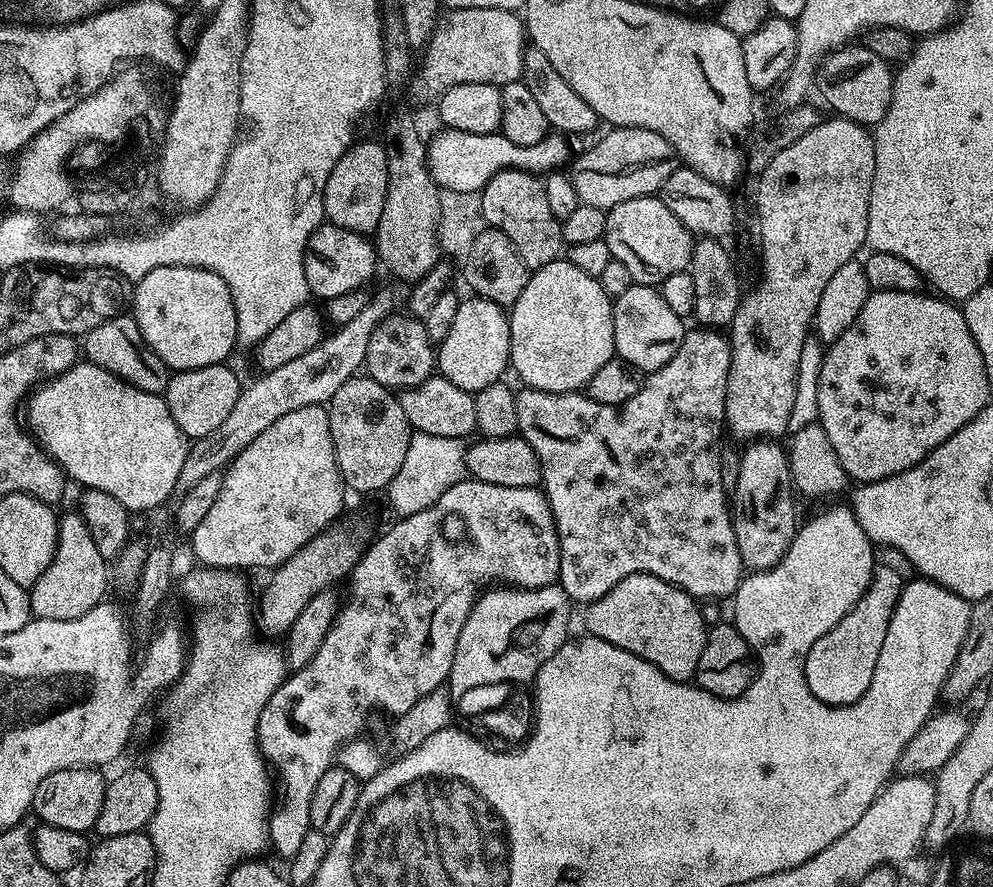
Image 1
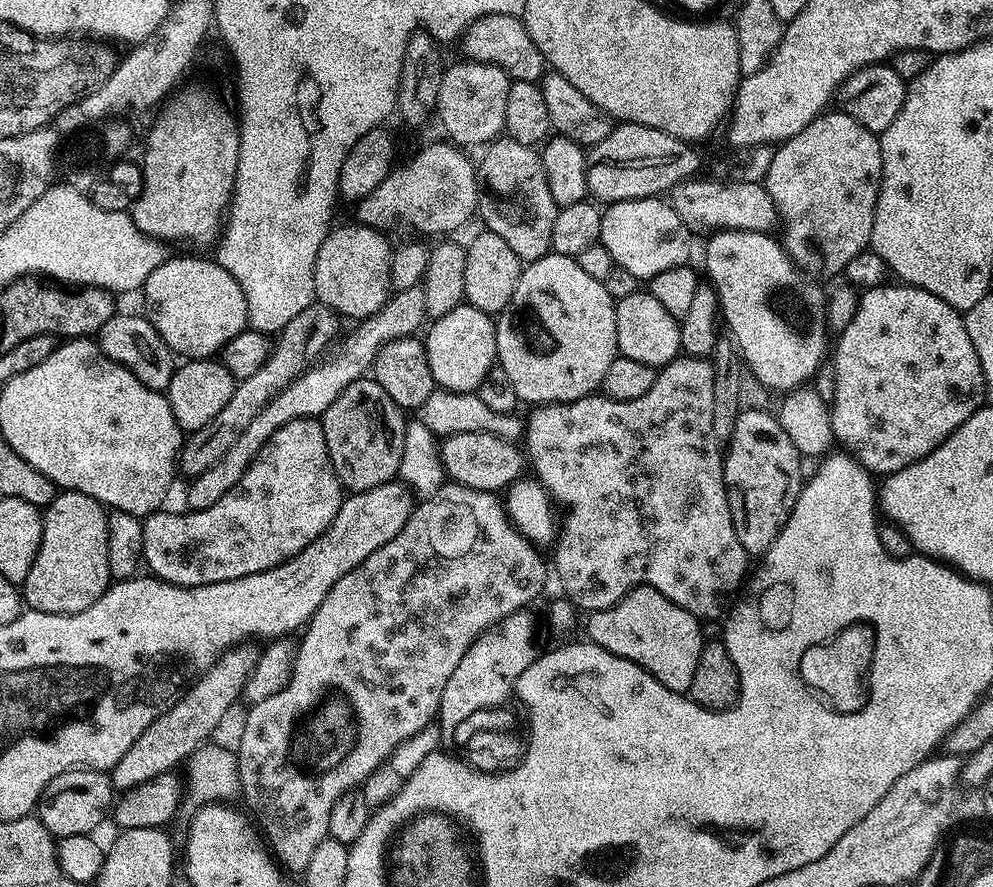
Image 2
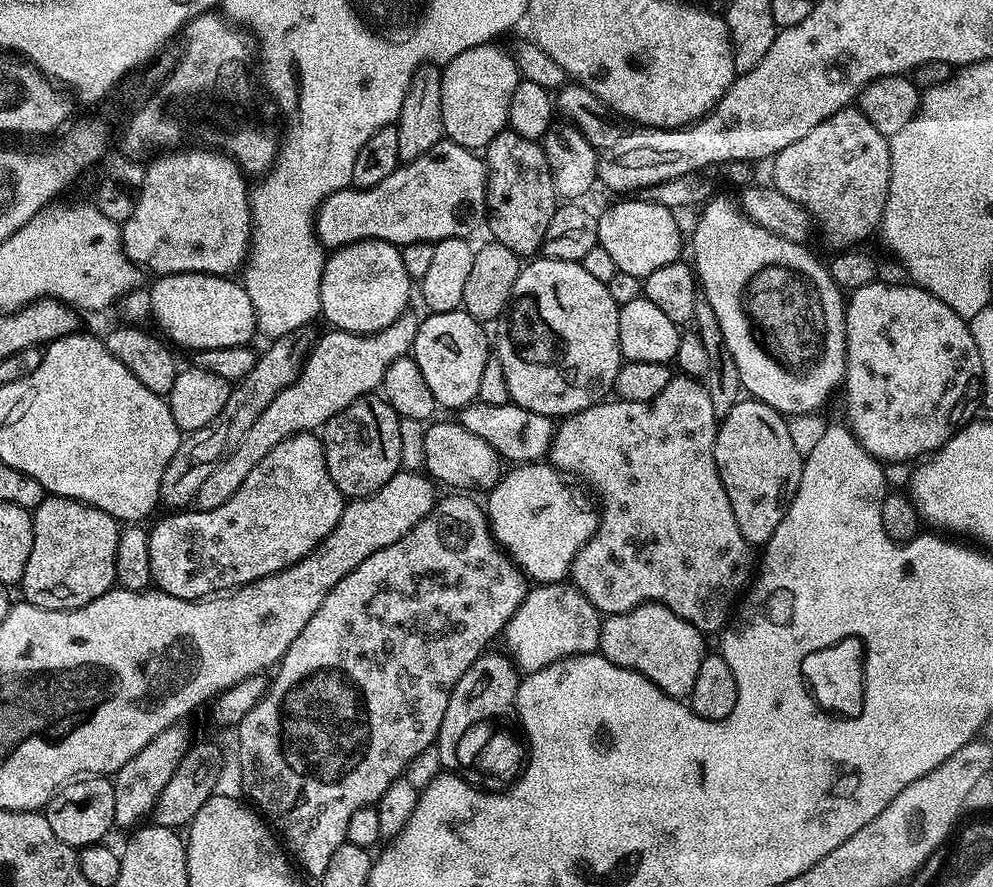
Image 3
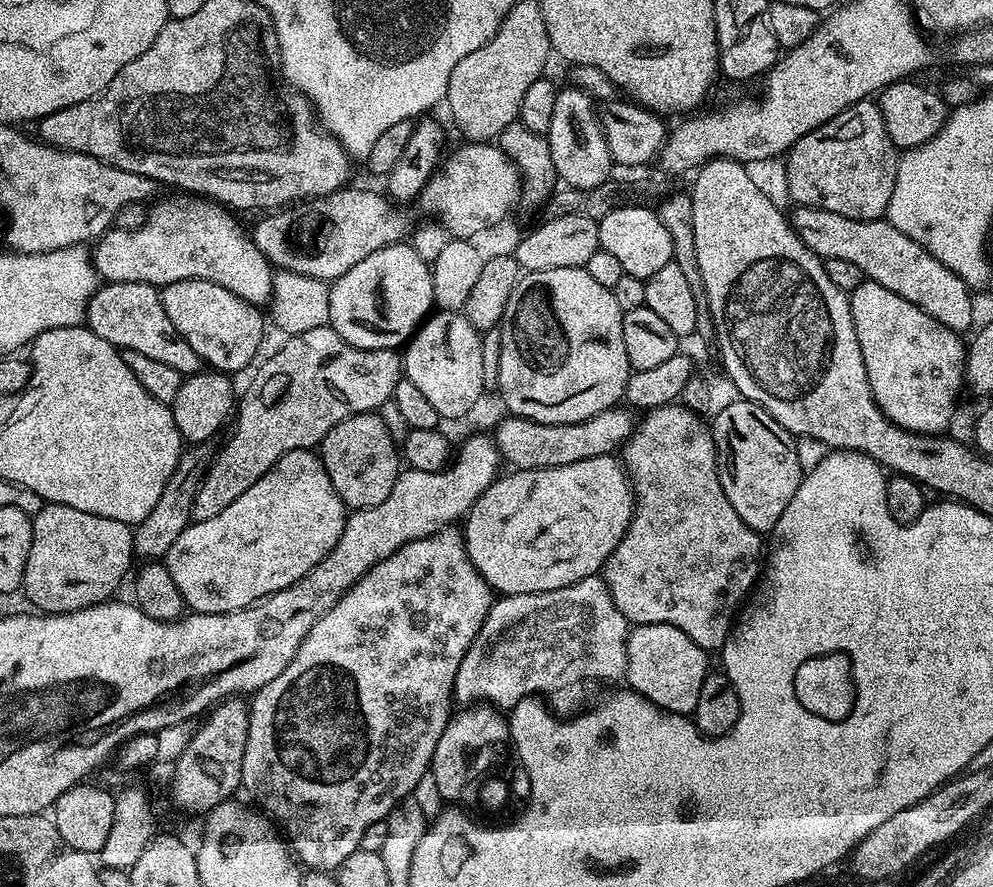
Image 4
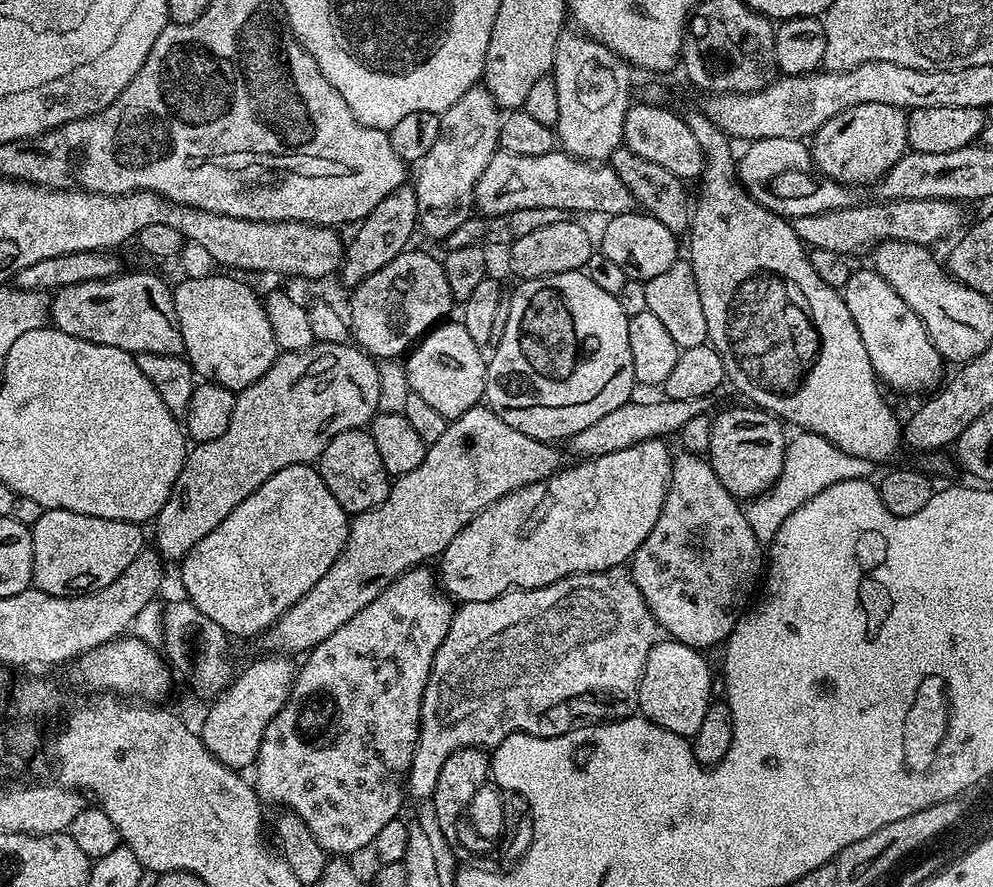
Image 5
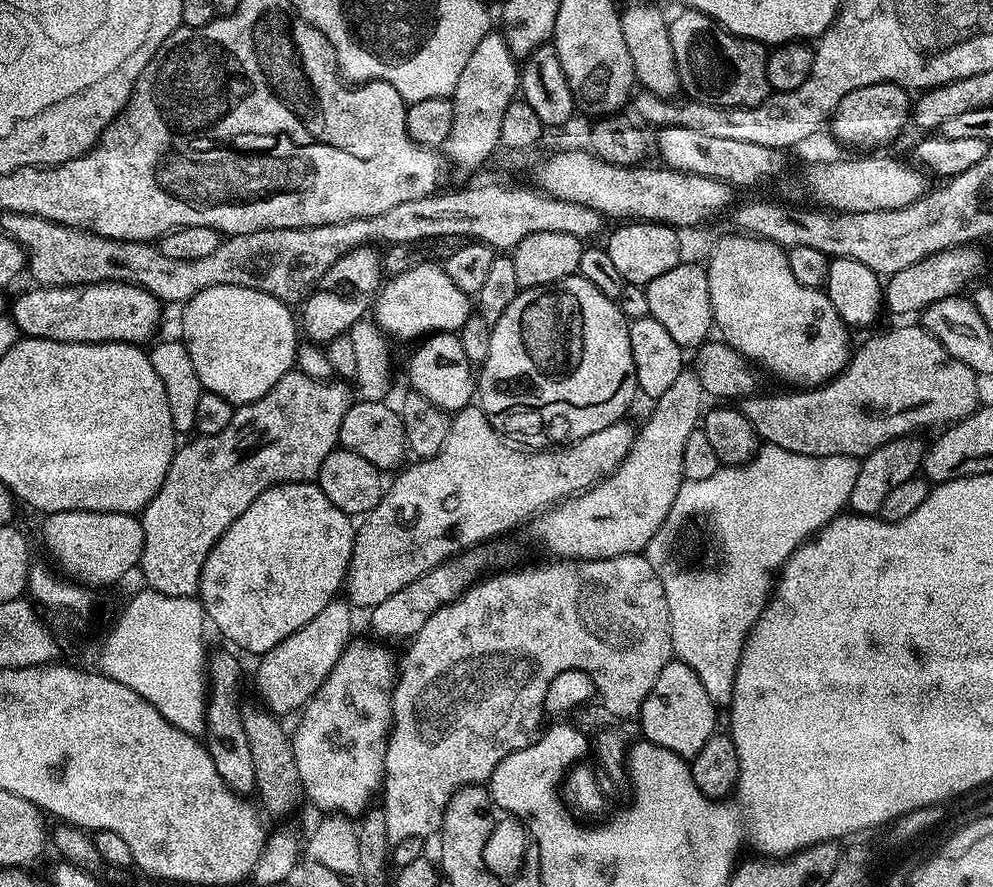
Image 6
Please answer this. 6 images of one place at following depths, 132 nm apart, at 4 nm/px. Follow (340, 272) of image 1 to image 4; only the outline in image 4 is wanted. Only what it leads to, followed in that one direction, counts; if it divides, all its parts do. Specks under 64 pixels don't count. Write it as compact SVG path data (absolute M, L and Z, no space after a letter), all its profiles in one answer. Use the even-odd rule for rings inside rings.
M411 243L387 244L331 281L328 297L328 324L346 343L355 348L396 350L407 345L425 317L433 311L432 269L429 261L412 249Z

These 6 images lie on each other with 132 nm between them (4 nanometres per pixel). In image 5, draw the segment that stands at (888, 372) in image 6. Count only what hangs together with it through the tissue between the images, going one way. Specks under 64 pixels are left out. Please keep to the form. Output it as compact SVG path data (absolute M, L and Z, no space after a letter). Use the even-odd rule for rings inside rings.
M700 396L697 400L648 400L645 404L629 402L618 406L618 410L610 410L610 414L598 418L594 426L586 426L586 430L578 430L570 438L570 445L577 452L577 457L591 458L602 454L614 454L614 450L630 450L630 446L638 446L647 440L675 437L686 426L686 422L694 416L703 416L709 411L709 397Z

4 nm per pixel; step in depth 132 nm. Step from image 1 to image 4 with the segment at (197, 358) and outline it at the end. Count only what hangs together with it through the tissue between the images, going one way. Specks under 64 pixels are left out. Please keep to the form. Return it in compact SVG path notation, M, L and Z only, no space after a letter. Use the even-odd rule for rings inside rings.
M183 280L163 285L160 297L166 314L170 314L170 322L174 322L178 334L182 334L182 338L186 338L186 342L190 342L190 346L194 346L201 361L209 369L225 374L237 374L236 372L242 371L259 354L260 343L264 340L265 313L263 316L260 313L263 311L257 305L238 298L238 294L230 294L230 290L222 290L222 286L214 286L214 282Z

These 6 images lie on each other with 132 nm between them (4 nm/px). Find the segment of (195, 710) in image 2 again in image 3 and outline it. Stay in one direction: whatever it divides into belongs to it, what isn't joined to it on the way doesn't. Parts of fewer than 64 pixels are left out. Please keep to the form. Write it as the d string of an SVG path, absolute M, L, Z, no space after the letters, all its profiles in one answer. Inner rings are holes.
M173 726L162 730L149 744L142 746L126 766L122 766L114 773L112 785L114 786L114 818L115 827L128 828L132 830L141 823L144 815L151 813L155 809L158 798L162 790L166 790L166 782L174 778L174 770L178 770L178 762L188 752L190 739L183 732L183 727Z

